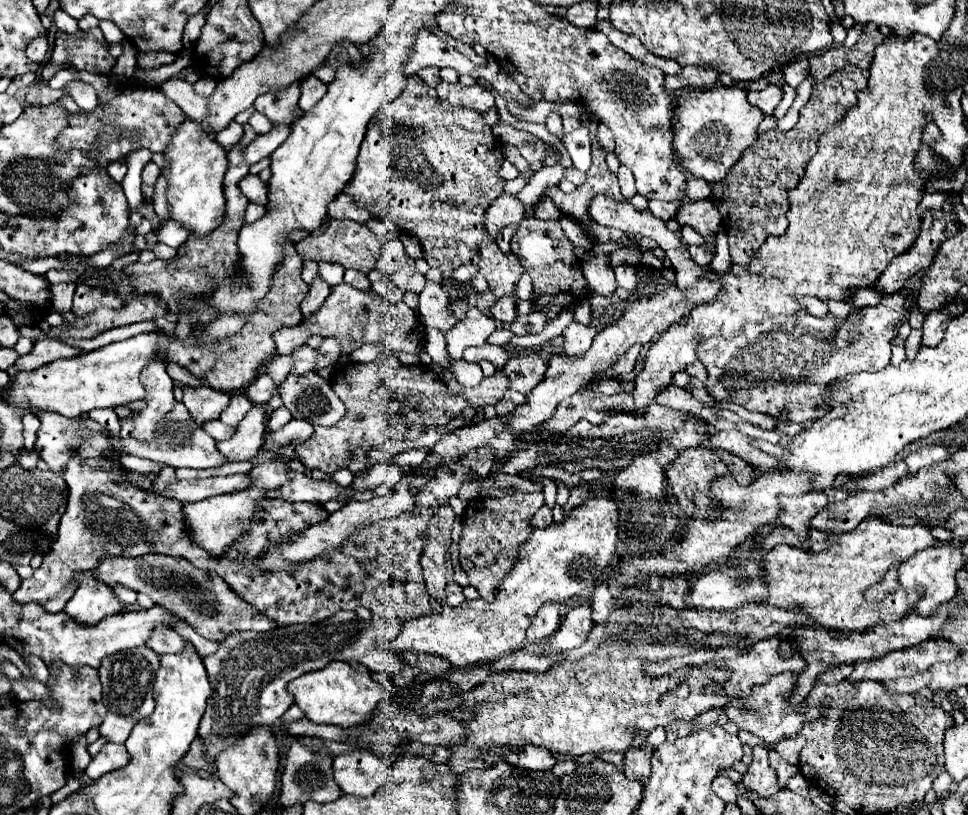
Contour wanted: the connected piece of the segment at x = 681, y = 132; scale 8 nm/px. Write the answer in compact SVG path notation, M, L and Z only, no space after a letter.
M720 86L700 92L684 92L674 110L672 118L672 148L684 170L702 178L706 182L720 182L730 172L732 164L740 160L744 148L756 140L758 124L764 120L764 114L758 108L752 108L746 100L746 90L738 86Z

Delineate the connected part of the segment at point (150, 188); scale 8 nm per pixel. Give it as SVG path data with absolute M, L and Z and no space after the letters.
M150 161L142 170L142 192L144 196L150 200L152 198L152 192L154 192L154 184L158 180L158 176L161 174L161 169Z

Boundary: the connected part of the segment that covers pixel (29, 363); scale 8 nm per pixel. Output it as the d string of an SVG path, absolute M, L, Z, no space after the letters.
M36 340L34 350L16 360L16 368L18 370L36 370L36 368L48 364L50 360L72 358L72 356L78 356L82 352L84 352L82 348L68 346L62 340Z

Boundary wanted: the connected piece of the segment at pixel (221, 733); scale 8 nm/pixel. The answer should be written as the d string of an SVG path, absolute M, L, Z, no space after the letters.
M340 610L318 624L294 624L274 628L270 632L234 632L220 642L218 652L204 656L204 666L210 676L212 696L208 700L206 714L200 722L198 734L204 742L236 742L252 724L274 724L292 704L286 684L306 672L320 670L332 660L358 662L370 672L400 674L402 656L388 644L384 648L378 642L386 642L384 636L372 626L372 622L360 620L354 612Z

